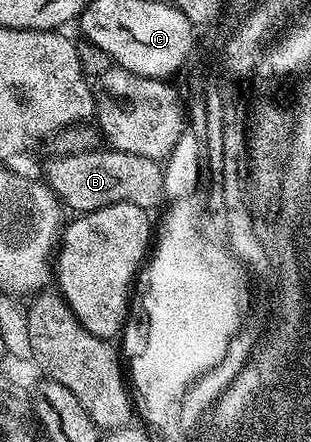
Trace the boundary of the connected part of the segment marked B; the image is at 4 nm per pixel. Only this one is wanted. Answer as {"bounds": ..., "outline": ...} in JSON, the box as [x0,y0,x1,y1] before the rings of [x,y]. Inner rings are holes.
{"bounds":[45,147,164,214],"outline":[[[110,147],[67,151],[64,154],[64,157],[55,157],[48,163],[45,183],[70,212],[72,209],[72,214],[92,213],[117,203],[129,203],[148,211],[154,211],[162,201],[164,204],[164,166],[160,162],[141,155],[120,153],[118,149]]]}

